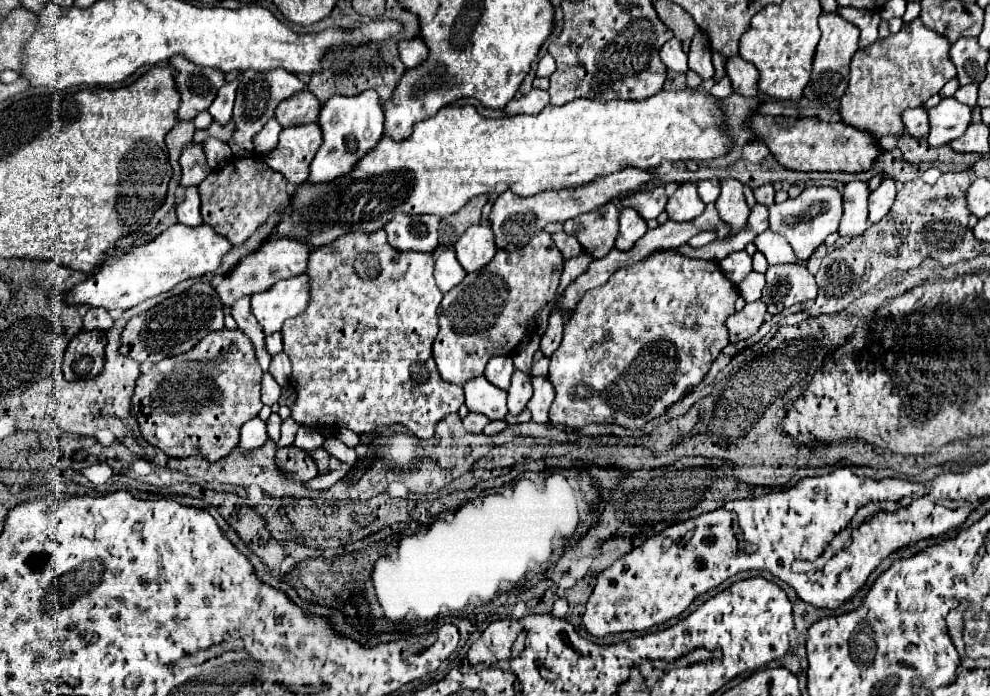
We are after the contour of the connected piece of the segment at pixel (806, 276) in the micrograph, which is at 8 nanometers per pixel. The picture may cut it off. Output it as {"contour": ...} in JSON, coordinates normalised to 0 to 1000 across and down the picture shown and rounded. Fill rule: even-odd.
{"contour":[[[807,378],[801,381],[777,381],[775,409],[769,432],[775,435],[779,453],[817,430],[825,427],[823,398]]]}

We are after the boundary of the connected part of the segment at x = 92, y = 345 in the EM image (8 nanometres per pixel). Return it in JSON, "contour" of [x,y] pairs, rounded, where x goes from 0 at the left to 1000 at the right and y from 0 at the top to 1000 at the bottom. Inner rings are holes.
{"contour":[[[106,476],[78,478],[66,504],[66,516],[62,524],[64,542],[68,547],[98,542],[104,533],[106,496],[108,496]]]}

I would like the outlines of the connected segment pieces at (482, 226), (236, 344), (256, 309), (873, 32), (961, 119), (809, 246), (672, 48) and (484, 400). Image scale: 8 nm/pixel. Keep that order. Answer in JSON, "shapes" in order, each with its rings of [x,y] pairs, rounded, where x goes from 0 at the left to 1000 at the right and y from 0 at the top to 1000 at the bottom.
{"shapes":[[[[482,320],[474,326],[466,343],[460,349],[460,364],[466,378],[466,384],[472,392],[478,392],[486,384],[490,384],[502,361],[498,329],[494,320]]],[[[223,473],[207,481],[203,493],[199,493],[193,504],[183,507],[175,516],[165,516],[163,522],[155,524],[151,536],[142,539],[138,547],[132,591],[142,611],[144,628],[161,642],[171,657],[205,657],[209,662],[219,662],[233,651],[233,645],[241,636],[241,619],[247,605],[262,596],[266,576],[264,576],[264,527],[260,522],[256,493],[252,484],[237,473]]],[[[300,395],[278,407],[272,418],[254,427],[254,444],[270,481],[282,476],[286,461],[304,453],[312,441],[312,398]]],[[[847,10],[847,19],[856,30],[862,30],[868,39],[868,45],[870,45],[868,70],[878,68],[878,65],[882,65],[888,56],[886,39],[890,33],[890,24],[888,24],[886,16],[868,16],[868,13],[860,13],[860,10]]],[[[955,139],[942,157],[938,157],[938,208],[948,211],[957,208],[963,200],[971,197],[979,182],[983,168],[983,154],[969,148],[965,139]]],[[[815,269],[807,283],[777,297],[777,329],[791,338],[803,361],[803,369],[807,375],[813,375],[823,361],[823,355],[833,346],[837,335],[843,335],[847,329],[849,312],[852,280],[843,269]]],[[[682,53],[668,68],[668,88],[674,99],[684,102],[684,105],[692,105],[696,99],[694,96],[694,82],[688,70],[688,59],[682,56]]],[[[490,542],[476,545],[470,550],[470,582],[474,591],[492,596],[496,605],[510,602],[512,596],[512,565],[500,553],[496,553]]]]}

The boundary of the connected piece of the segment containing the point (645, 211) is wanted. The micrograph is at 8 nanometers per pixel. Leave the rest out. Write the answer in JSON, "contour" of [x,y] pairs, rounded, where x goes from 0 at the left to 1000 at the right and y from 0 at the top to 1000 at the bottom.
{"contour":[[[664,269],[664,272],[658,272],[658,274],[639,277],[631,286],[627,286],[627,292],[629,292],[629,297],[641,300],[649,315],[664,315],[664,309],[672,303],[674,286],[676,286],[674,272]]]}

